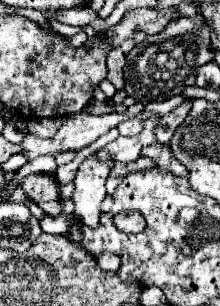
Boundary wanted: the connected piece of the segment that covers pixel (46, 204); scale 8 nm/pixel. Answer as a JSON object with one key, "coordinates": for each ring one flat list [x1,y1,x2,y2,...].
{"coordinates":[[28,175,22,181,22,189,46,215,58,217,62,213,58,179,54,175]]}

